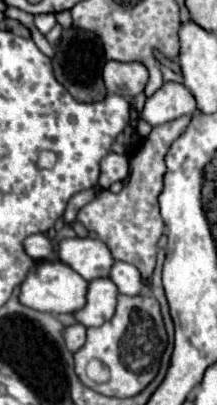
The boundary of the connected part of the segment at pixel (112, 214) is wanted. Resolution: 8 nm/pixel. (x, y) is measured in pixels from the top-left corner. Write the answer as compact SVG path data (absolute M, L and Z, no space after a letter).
M181 116L177 120L155 126L151 134L145 138L141 150L131 158L131 172L123 190L119 194L113 194L111 190L101 190L89 204L85 204L77 212L77 220L89 232L95 232L99 240L103 240L109 246L113 258L137 266L143 280L147 280L147 276L153 274L155 258L157 258L157 240L161 238L165 228L157 202L163 188L165 154L171 148L171 144L185 132L189 122L191 116Z

